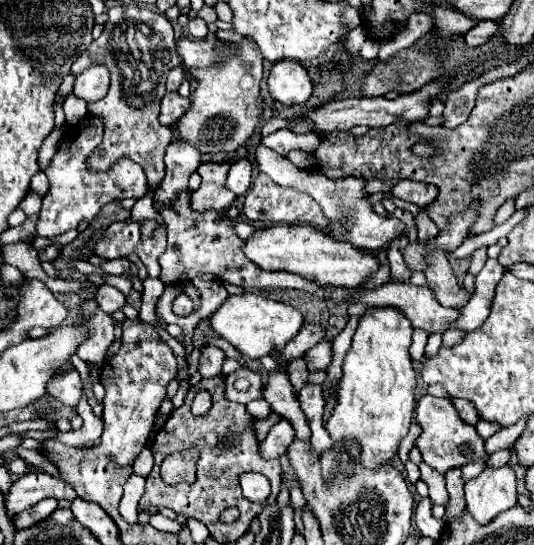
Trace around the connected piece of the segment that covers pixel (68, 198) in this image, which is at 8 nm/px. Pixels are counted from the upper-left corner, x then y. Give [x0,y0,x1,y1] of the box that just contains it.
[36,114,146,238]

